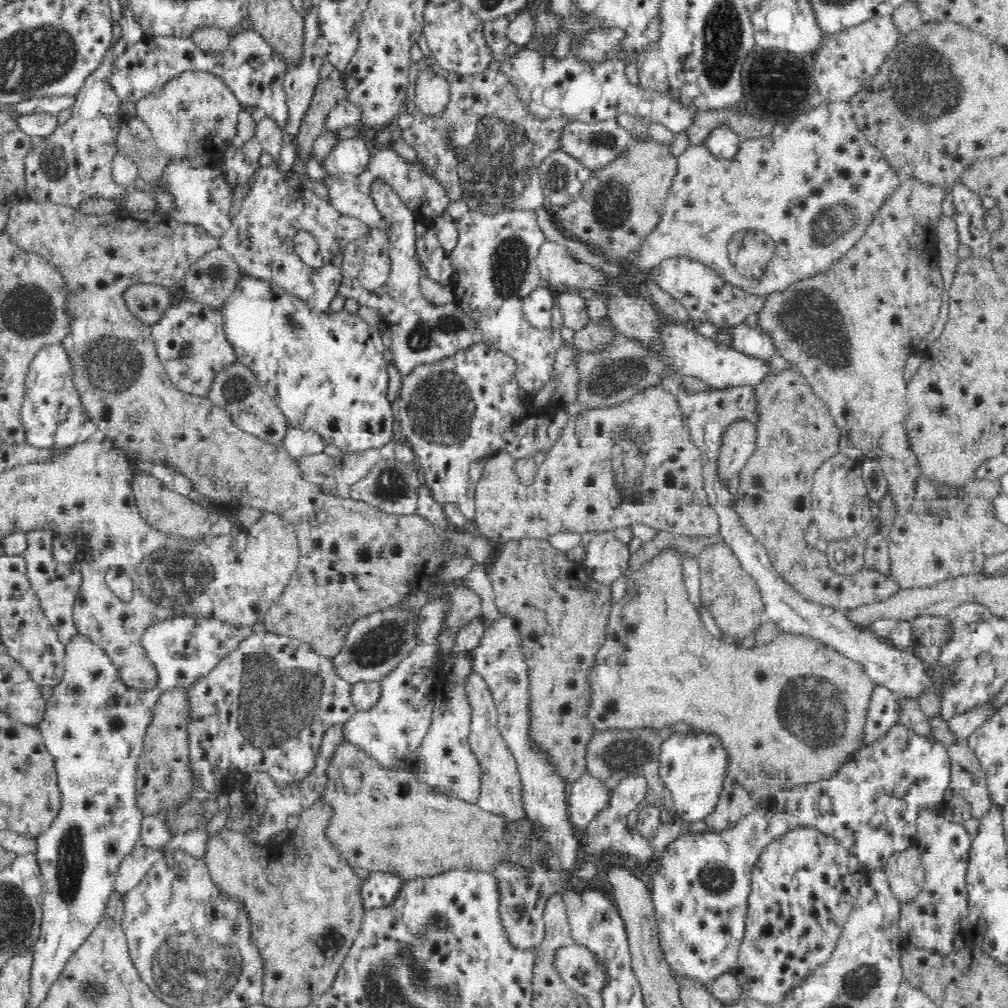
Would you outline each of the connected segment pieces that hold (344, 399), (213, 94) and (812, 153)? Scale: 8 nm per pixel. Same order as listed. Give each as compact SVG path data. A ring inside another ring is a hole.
M248 274L242 276L242 280L238 282L238 288L234 288L232 296L228 298L228 304L225 304L222 310L222 316L226 332L228 332L228 340L232 340L234 348L236 348L237 360L244 366L247 366L255 375L264 388L266 394L273 398L273 402L278 405L278 408L286 415L289 424L293 428L298 428L306 431L314 431L324 439L325 444L334 445L340 448L343 452L363 451L369 448L381 447L384 443L391 440L392 434L392 409L387 396L388 388L388 373L386 371L386 361L384 361L384 351L387 349L381 341L378 330L370 326L368 322L364 321L356 314L350 314L345 309L340 312L318 312L314 311L312 307L308 306L302 299L290 294L284 288L279 287L273 282L264 282L264 280L256 280L250 278Z
M186 69L179 73L151 96L134 104L133 115L141 118L150 127L150 138L155 141L160 151L171 157L171 160L198 155L209 156L212 148L209 150L206 142L216 144L216 148L214 148L216 152L226 150L226 146L232 146L231 140L236 132L237 114L241 111L242 104L234 92L224 83L224 80L210 71Z
M828 101L822 102L817 107L812 106L808 112L804 112L798 120L793 121L785 132L778 137L767 136L749 138L747 140L742 137L739 141L738 152L736 152L734 158L726 160L725 158L712 156L710 182L708 182L708 152L708 147L704 143L701 145L689 145L686 151L676 158L678 170L673 176L672 184L662 206L661 219L656 228L650 232L648 238L644 240L642 250L634 258L628 258L628 262L636 266L644 275L651 272L651 268L661 263L664 259L687 256L701 260L702 263L717 271L718 275L724 278L726 282L732 283L741 289L746 289L752 294L763 297L768 296L768 294L774 294L773 292L781 291L794 281L818 274L820 271L827 269L836 259L844 256L844 253L850 250L861 236L864 236L873 214L899 183L898 174L895 174L892 168L886 165L884 157L859 131L849 102Z

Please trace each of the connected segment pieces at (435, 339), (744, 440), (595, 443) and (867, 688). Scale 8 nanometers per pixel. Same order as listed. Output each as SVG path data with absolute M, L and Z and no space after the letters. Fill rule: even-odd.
M374 179L370 183L369 195L373 200L373 206L378 209L382 215L386 225L385 233L388 237L389 257L391 258L391 271L388 280L385 282L386 292L382 296L382 312L387 324L392 331L392 342L390 351L393 356L393 362L396 368L400 371L402 377L408 376L416 366L422 364L432 364L438 360L444 360L453 354L456 354L460 349L468 348L476 341L484 341L482 331L477 326L477 323L472 320L464 309L460 308L456 303L450 305L434 305L432 304L420 290L420 280L424 273L424 268L416 252L416 220L415 212L402 201L400 195L394 191L392 186L388 185L384 179Z
M738 420L724 432L720 447L715 474L723 484L730 484L736 474L744 468L746 461L755 449L755 428L752 422Z
M660 384L640 389L618 406L586 408L570 416L560 440L548 450L542 464L537 466L532 486L528 486L516 474L516 460L508 452L498 452L492 460L484 462L484 472L475 485L475 518L480 533L496 543L509 540L544 540L555 549L571 550L582 543L583 535L595 532L616 532L629 529L634 524L646 525L672 535L713 539L721 525L719 515L709 508L707 493L703 487L701 452L691 441L689 428L682 421L682 411L676 399ZM626 437L638 444L644 466L638 474L636 492L624 492L618 480L618 470L612 464L611 448L616 439Z
M671 544L668 548L664 548L662 552L658 552L650 562L647 564L643 564L642 568L640 568L640 572L644 572L644 582L640 582L640 580L632 580L630 578L630 582L627 582L627 589L623 598L621 598L618 602L612 604L611 611L609 612L609 621L607 622L607 634L606 640L602 645L602 648L598 650L598 654L596 654L596 664L592 670L590 670L590 681L592 681L592 706L590 706L590 721L592 724L596 725L597 731L604 730L636 730L636 729L658 729L658 730L667 730L672 724L678 724L678 722L684 722L684 724L690 724L692 728L697 731L701 731L704 734L709 734L710 736L715 736L719 740L723 751L725 752L725 758L727 758L727 765L725 766L724 782L721 786L721 791L719 792L719 799L716 801L714 805L713 811L705 818L706 824L709 826L709 830L724 830L730 828L732 825L736 824L737 820L740 820L743 816L746 816L753 808L754 802L757 800L752 800L752 798L740 798L740 792L742 790L752 790L754 792L754 788L756 788L756 782L754 780L750 780L752 776L756 778L766 778L766 776L770 776L776 784L782 784L782 786L800 786L800 784L810 784L810 783L820 783L822 780L830 779L831 776L834 776L845 763L847 763L852 756L856 755L858 750L862 749L864 746L864 738L866 738L866 722L868 716L868 710L870 708L870 700L872 700L872 694L874 693L874 688L876 684L870 676L866 674L862 665L855 660L848 659L848 657L844 657L840 655L838 651L834 650L832 647L820 643L818 640L812 639L811 637L807 637L806 635L798 636L794 633L785 634L780 633L778 638L773 640L771 644L742 644L739 642L731 642L727 641L723 638L716 638L712 636L706 628L704 627L704 623L702 623L701 616L696 609L692 606L692 603L689 601L687 589L685 587L683 581L683 554L680 553L680 550L676 550L676 546Z

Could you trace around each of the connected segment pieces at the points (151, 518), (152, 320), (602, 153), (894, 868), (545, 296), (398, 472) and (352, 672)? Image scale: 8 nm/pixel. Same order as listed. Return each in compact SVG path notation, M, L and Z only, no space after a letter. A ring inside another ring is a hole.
M137 473L132 480L136 503L141 516L149 525L160 532L168 532L169 535L178 535L182 539L201 539L210 530L210 512L199 501L191 500L178 492L164 486L162 480L155 474Z
M139 284L128 288L125 301L134 316L144 324L152 327L158 324L168 308L185 298L184 286L168 288L158 284Z
M616 117L591 123L570 120L560 146L589 169L602 170L627 152L634 143L628 144L630 137L632 133L620 126Z
M916 846L908 847L888 859L884 869L892 892L900 899L900 904L911 901L922 888L924 863Z
M536 288L526 296L521 304L522 311L527 320L534 328L548 329L552 324L552 308L556 303L556 293L558 289Z
M396 458L379 460L364 478L350 486L350 499L364 503L390 515L412 515L416 510L415 498L424 487L417 463L406 463Z
M404 598L383 611L356 620L352 624L346 644L342 646L342 652L334 657L336 671L340 672L340 677L344 677L344 680L353 685L360 681L379 681L392 672L392 669L404 658L408 658L408 654L421 642L420 610L414 608L408 598Z

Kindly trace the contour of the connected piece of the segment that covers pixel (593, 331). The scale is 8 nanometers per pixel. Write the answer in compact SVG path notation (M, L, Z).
M609 317L588 321L581 329L574 331L573 345L584 354L606 352L616 336L621 332L612 324Z

